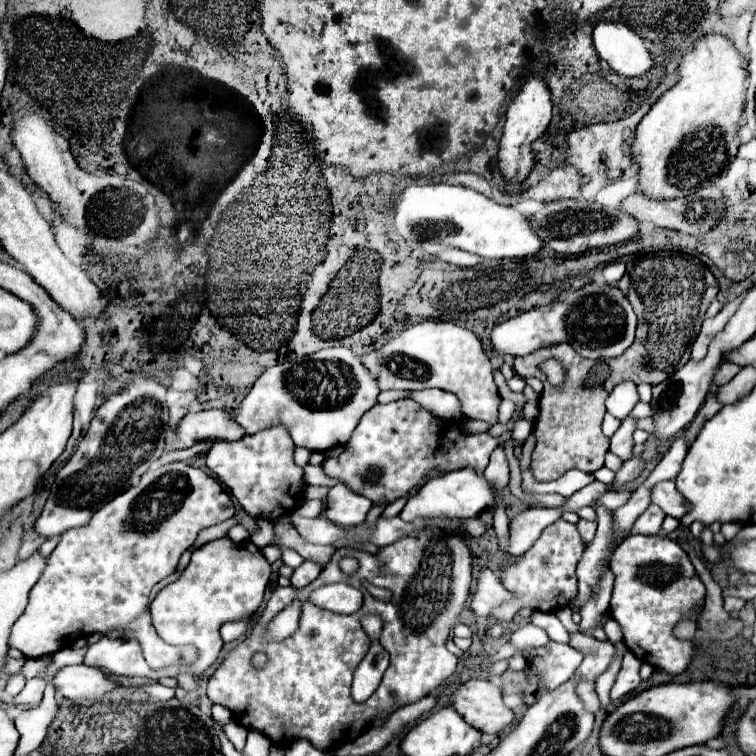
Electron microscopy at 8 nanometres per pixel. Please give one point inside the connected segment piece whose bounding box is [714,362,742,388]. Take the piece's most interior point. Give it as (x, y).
(729, 370)

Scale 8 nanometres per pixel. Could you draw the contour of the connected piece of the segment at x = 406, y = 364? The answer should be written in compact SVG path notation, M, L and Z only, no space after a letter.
M418 322L394 336L380 350L366 354L362 362L372 374L376 374L376 378L380 378L382 390L442 388L458 396L460 410L466 418L484 420L488 424L498 422L498 406L502 398L494 384L492 364L484 354L480 340L454 322Z

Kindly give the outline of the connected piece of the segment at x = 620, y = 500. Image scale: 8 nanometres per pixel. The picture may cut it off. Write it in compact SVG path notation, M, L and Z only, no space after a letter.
M610 490L606 492L605 494L603 494L596 501L594 507L602 505L612 511L626 504L626 502L629 500L631 495L632 495L631 491Z

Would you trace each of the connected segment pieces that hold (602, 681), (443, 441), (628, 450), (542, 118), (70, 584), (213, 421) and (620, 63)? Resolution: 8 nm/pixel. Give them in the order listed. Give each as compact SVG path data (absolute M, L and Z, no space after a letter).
M623 641L617 642L614 646L616 646L617 650L615 660L596 680L596 692L603 707L608 705L611 701L610 690L616 680L616 674L621 668L623 655L628 650Z
M404 398L388 404L372 406L358 422L350 442L338 458L324 460L324 472L332 478L352 486L358 494L372 498L374 504L390 504L396 498L408 494L430 470L444 468L446 472L472 466L484 472L492 450L511 439L509 432L492 438L488 432L464 434L446 420L430 414L418 402Z
M626 418L618 428L618 432L610 438L610 452L620 456L622 460L628 460L632 456L632 448L634 448L632 432L636 430L636 422L638 422L636 418Z
M526 76L522 80L520 92L514 96L514 100L508 106L504 132L500 138L498 148L498 170L506 184L522 184L522 180L528 178L528 174L534 170L534 154L532 154L532 142L538 140L548 124L552 120L552 102L550 102L550 90L546 88L542 78Z
M184 462L146 472L138 486L116 496L112 502L92 514L88 524L62 534L58 546L46 562L40 580L30 592L26 612L12 628L10 648L18 648L26 658L42 658L62 648L70 648L70 644L74 644L78 638L106 632L110 628L124 628L124 638L136 638L142 644L144 658L152 670L192 664L198 658L198 650L194 646L170 646L156 634L150 614L146 612L148 594L154 584L176 570L182 552L194 544L200 530L220 524L232 516L234 504L230 494L222 490L222 486L206 472Z
M204 410L200 414L188 414L176 430L178 448L190 448L196 442L214 440L240 440L244 428L236 422L236 416L228 410Z
M598 22L594 28L594 46L616 74L640 78L654 66L644 40L626 24Z

